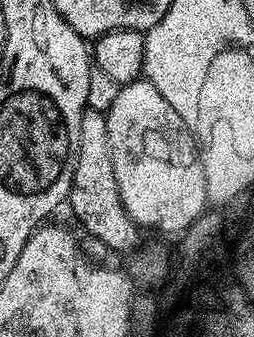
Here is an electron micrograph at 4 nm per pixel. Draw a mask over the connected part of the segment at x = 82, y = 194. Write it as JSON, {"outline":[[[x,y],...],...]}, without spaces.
{"outline":[[[87,109],[80,117],[80,137],[74,153],[69,203],[70,211],[78,218],[79,225],[104,246],[114,251],[126,251],[129,247],[139,246],[140,228],[132,221],[132,217],[128,217],[116,189],[116,175],[112,173],[112,157],[108,149],[108,125],[103,112]]]}

